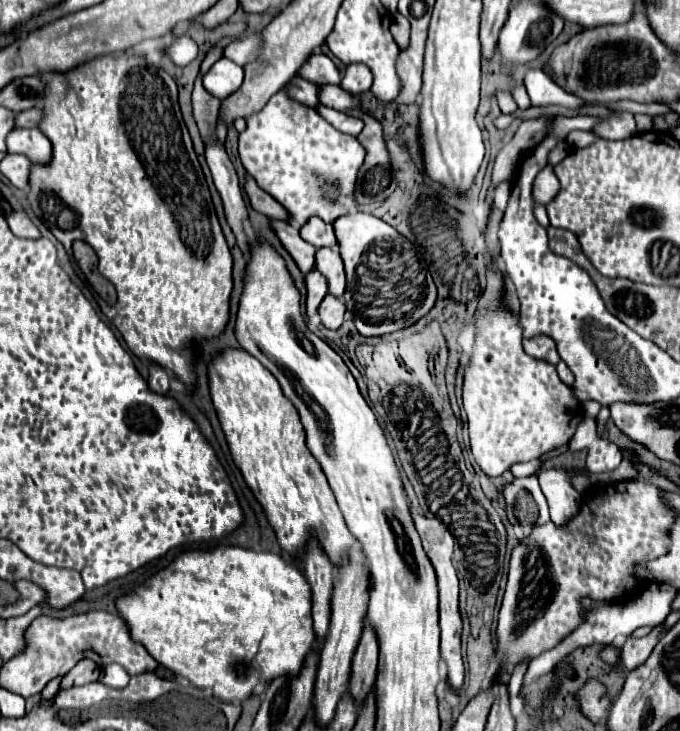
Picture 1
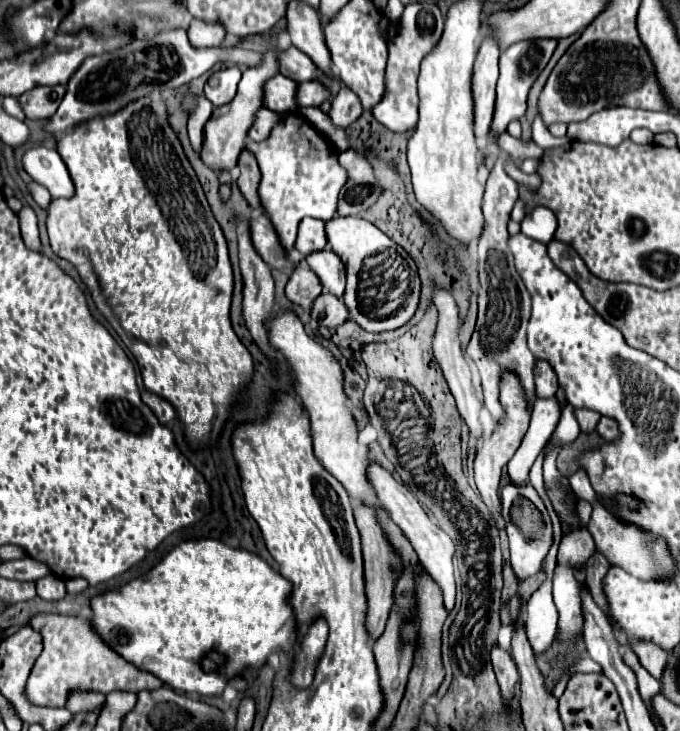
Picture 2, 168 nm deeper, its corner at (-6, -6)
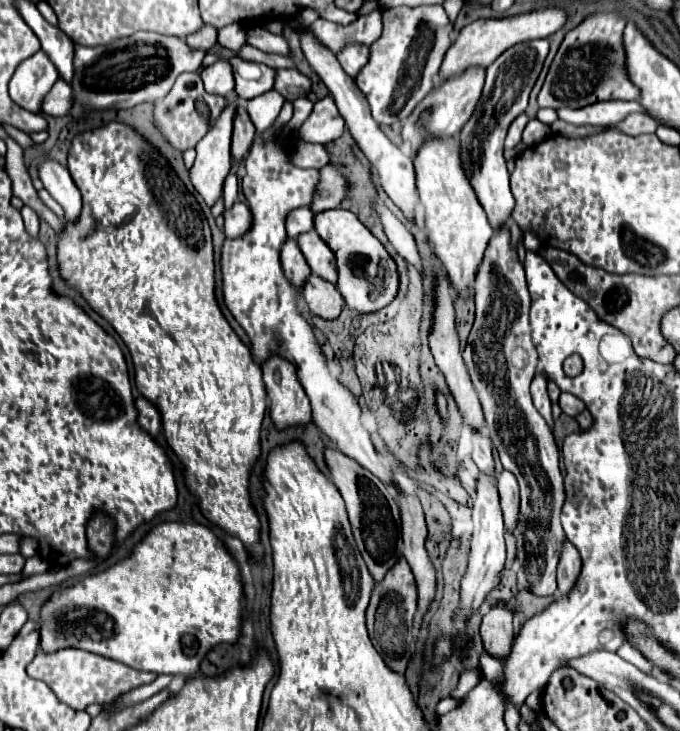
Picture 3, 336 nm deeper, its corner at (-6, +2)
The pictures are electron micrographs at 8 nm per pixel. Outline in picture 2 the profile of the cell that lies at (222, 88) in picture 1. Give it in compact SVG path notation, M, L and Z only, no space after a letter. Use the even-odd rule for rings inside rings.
M236 65L220 69L218 73L214 73L208 79L208 83L204 87L204 95L214 103L214 107L226 105L236 97L240 77L242 77L242 71Z

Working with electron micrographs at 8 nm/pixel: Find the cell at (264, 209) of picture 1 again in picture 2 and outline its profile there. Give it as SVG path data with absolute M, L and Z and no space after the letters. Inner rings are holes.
M244 149L240 159L238 159L238 167L240 167L240 177L238 177L238 187L242 191L242 195L246 197L246 201L250 203L250 207L254 209L262 209L260 197L258 197L258 185L260 185L260 171L258 165L254 163L254 157Z

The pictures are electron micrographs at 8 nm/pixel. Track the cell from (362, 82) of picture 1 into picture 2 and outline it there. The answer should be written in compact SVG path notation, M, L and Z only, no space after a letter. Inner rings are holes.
M342 85L340 93L332 99L332 109L328 115L334 121L334 125L348 127L352 121L356 121L362 115L362 103L348 85Z

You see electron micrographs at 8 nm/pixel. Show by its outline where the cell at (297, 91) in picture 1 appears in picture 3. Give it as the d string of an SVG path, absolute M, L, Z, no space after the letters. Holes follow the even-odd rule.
M238 55L230 59L230 65L236 81L236 93L240 99L254 99L274 87L274 69L262 63L244 61Z

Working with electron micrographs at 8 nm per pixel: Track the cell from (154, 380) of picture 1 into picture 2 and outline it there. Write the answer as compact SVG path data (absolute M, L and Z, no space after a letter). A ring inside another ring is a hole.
M144 391L142 393L142 401L146 401L146 405L158 415L158 419L162 419L162 423L168 423L170 419L174 419L174 407L160 395L156 393L150 393L150 391Z

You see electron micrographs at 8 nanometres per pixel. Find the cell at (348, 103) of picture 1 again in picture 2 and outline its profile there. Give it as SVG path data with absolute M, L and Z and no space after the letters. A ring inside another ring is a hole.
M318 81L298 85L298 105L300 107L308 107L308 105L320 107L328 99L330 99L330 91Z

